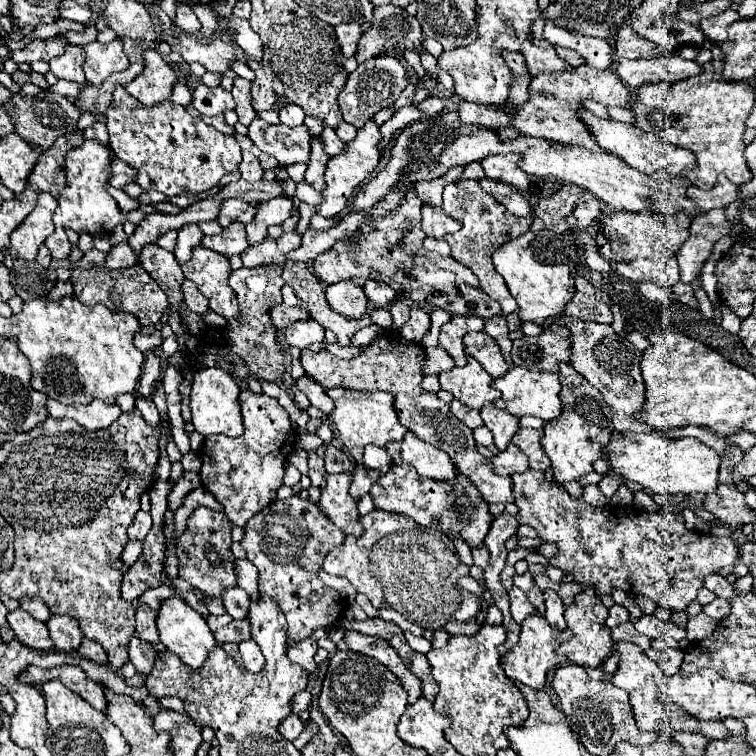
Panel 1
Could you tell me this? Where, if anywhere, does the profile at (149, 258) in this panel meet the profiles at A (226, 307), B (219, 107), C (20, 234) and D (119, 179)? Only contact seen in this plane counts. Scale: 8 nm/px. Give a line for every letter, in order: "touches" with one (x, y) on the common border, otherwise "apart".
A: touches (182, 272)
B: apart
C: apart
D: apart

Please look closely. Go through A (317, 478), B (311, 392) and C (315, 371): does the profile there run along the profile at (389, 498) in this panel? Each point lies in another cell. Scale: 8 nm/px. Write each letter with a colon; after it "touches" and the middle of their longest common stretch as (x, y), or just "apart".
A: apart
B: apart
C: touches (464, 475)

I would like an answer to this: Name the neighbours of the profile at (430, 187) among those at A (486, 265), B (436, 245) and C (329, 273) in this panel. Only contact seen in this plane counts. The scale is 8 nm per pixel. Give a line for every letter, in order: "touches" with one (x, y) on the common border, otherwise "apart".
A: touches (443, 191)
B: apart
C: touches (416, 195)

